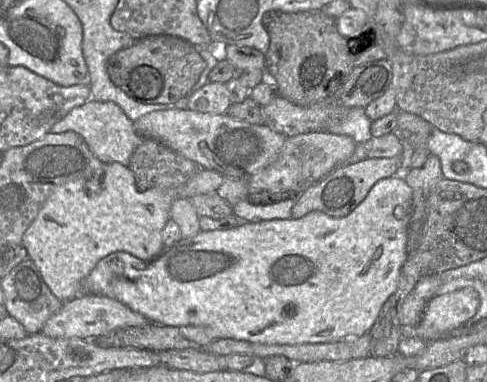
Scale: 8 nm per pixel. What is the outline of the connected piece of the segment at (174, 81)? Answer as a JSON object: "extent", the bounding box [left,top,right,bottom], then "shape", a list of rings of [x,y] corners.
{"extent":[107,35,206,104],"shape":[[[171,35],[147,36],[112,54],[107,61],[111,81],[143,104],[174,104],[188,97],[206,67],[198,47]]]}

